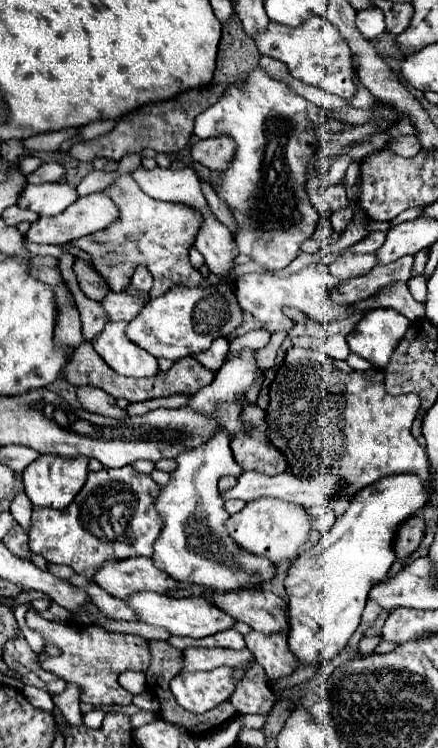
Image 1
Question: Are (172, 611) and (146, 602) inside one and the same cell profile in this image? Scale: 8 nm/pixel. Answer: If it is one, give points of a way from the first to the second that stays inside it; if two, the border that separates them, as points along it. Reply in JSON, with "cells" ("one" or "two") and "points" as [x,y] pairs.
{"cells":"one","points":[[159,610]]}

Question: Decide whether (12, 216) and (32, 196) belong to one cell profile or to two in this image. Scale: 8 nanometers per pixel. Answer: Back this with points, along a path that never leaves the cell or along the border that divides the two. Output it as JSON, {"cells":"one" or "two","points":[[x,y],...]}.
{"cells":"two","points":[[17,205],[24,207],[25,209],[30,209],[31,211],[38,213],[40,216]]}

